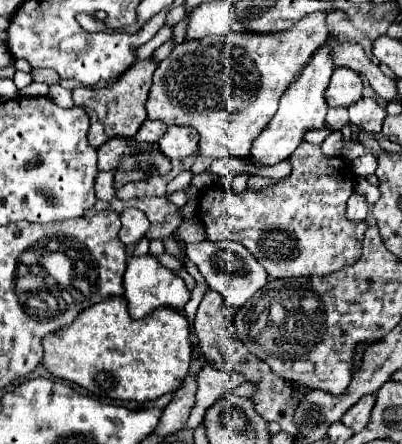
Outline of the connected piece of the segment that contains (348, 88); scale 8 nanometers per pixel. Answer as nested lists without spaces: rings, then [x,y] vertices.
[[[337,67],[325,91],[325,99],[329,107],[349,107],[357,99],[361,99],[361,91],[363,91],[361,77],[355,71],[349,71],[347,67],[343,69]]]

